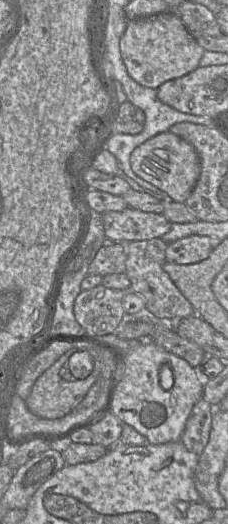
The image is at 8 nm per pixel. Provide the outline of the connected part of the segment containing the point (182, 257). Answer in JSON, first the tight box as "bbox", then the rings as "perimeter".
{"bbox":[166,235,212,264],"perimeter":[[[189,235],[167,245],[166,261],[193,264],[205,260],[211,252],[212,246],[208,236]]]}

